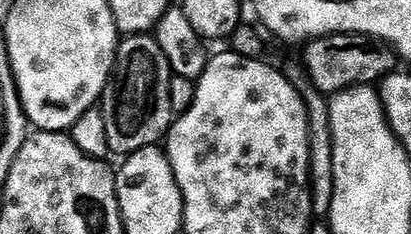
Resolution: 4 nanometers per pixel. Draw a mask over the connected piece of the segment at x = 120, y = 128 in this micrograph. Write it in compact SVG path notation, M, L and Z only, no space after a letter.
M153 34L127 35L119 42L110 82L100 100L111 152L125 157L145 147L157 147L165 140L176 118L169 100L171 76L168 57Z

